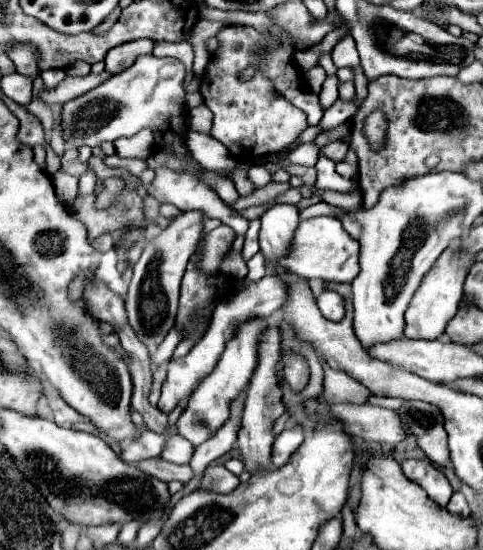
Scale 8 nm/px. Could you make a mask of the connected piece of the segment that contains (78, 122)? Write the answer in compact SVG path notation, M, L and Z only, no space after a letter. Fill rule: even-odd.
M153 54L139 56L127 70L111 76L87 94L63 104L63 138L69 146L99 146L103 142L115 142L121 136L135 136L143 128L159 130L157 152L171 152L179 160L191 156L183 132L187 130L185 90L183 90L185 66L175 58L155 58Z

